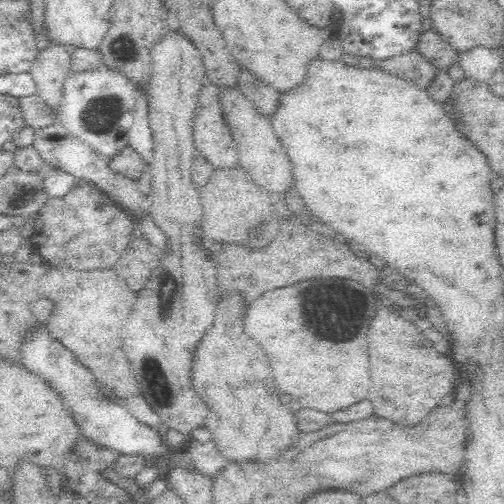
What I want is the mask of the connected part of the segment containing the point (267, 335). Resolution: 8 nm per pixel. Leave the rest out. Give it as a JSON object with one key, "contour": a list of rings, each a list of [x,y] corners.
{"contour":[[[298,284],[274,288],[258,296],[248,306],[246,332],[250,332],[250,336],[254,336],[264,348],[276,388],[290,394],[300,406],[332,412],[336,408],[356,404],[370,392],[364,332],[342,342],[326,340],[324,346],[324,342],[306,326],[302,312],[302,288]]]}

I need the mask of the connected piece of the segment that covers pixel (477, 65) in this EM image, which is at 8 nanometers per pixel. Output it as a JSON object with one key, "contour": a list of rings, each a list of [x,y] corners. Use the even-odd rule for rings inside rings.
{"contour":[[[478,45],[466,52],[460,52],[458,56],[460,56],[462,70],[469,78],[486,80],[500,66],[500,48]]]}

